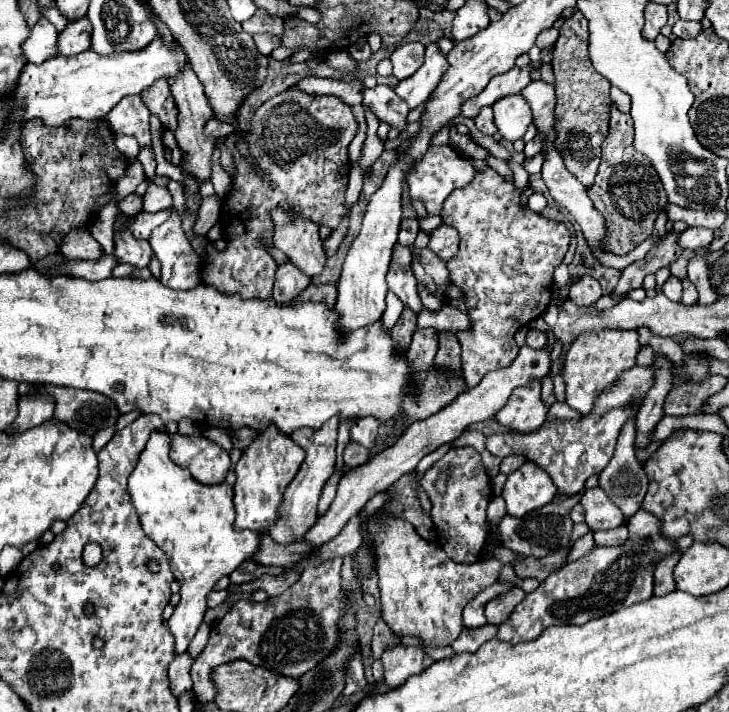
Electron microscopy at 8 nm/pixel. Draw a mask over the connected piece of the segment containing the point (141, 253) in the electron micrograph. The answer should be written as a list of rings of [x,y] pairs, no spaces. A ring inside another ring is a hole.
[[[133,218],[125,224],[121,232],[115,234],[115,256],[123,264],[131,264],[135,268],[147,268],[151,262],[151,246],[147,240],[137,240],[131,234],[131,222]]]

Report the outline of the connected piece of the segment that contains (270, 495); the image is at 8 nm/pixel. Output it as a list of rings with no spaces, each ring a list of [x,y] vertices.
[[[269,424],[265,430],[257,434],[257,438],[243,450],[235,474],[235,530],[259,530],[265,532],[273,520],[277,518],[277,508],[281,506],[283,492],[289,486],[289,482],[295,478],[301,462],[305,458],[305,452],[287,436],[281,432],[275,424]]]

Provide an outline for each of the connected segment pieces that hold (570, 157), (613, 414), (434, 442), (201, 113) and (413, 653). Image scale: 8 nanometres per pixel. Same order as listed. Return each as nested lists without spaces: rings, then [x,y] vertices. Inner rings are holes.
[[[577,10],[569,20],[559,28],[559,40],[553,52],[553,72],[555,72],[555,90],[557,90],[557,130],[559,152],[567,162],[567,170],[585,186],[591,188],[601,160],[601,142],[609,130],[609,110],[613,100],[609,98],[611,84],[595,72],[587,56],[587,20]]]
[[[633,366],[625,370],[619,380],[603,390],[595,400],[593,410],[587,416],[577,420],[551,420],[533,432],[505,432],[487,436],[485,448],[499,458],[507,456],[523,456],[525,460],[543,468],[553,484],[557,486],[557,494],[575,496],[581,494],[589,476],[599,474],[609,460],[613,458],[613,450],[617,444],[617,436],[621,428],[637,416],[639,404],[643,402],[649,388],[655,384],[655,366]]]
[[[549,334],[549,348],[547,350],[531,350],[529,346],[523,346],[519,350],[519,356],[515,358],[515,362],[509,368],[503,368],[503,370],[497,370],[497,372],[487,374],[477,386],[473,386],[471,390],[463,392],[449,406],[445,406],[443,410],[439,410],[439,414],[433,414],[431,418],[427,418],[423,422],[413,422],[403,432],[403,436],[399,438],[399,442],[391,450],[379,450],[371,458],[371,462],[367,462],[367,464],[363,464],[363,466],[359,466],[359,468],[349,470],[347,474],[343,474],[343,478],[339,480],[337,496],[335,496],[331,508],[327,510],[327,514],[319,516],[317,524],[307,532],[305,540],[311,542],[313,546],[327,544],[329,540],[333,540],[343,530],[343,526],[347,524],[349,518],[353,518],[355,514],[359,514],[359,510],[367,504],[367,500],[371,496],[375,496],[379,492],[385,492],[387,486],[395,484],[403,474],[413,472],[415,466],[419,464],[419,460],[425,454],[437,450],[443,444],[451,444],[455,438],[461,436],[461,432],[469,424],[475,424],[475,422],[483,422],[483,420],[493,418],[495,412],[509,400],[511,392],[517,386],[523,386],[523,384],[527,384],[531,380],[541,380],[549,372],[549,354],[551,354],[553,344],[555,344],[555,336]]]
[[[187,60],[187,64],[183,66],[183,70],[179,70],[177,76],[167,78],[169,86],[171,86],[171,94],[173,100],[177,104],[179,116],[177,116],[177,128],[175,128],[175,138],[179,142],[179,148],[183,150],[183,164],[181,168],[191,174],[197,182],[205,182],[211,178],[211,168],[213,168],[213,150],[215,150],[215,138],[209,138],[203,134],[205,124],[213,118],[211,114],[211,106],[207,106],[207,96],[203,92],[203,84],[199,82],[197,74],[191,70],[191,64]]]
[[[397,644],[387,648],[381,656],[385,666],[385,682],[389,688],[401,686],[409,676],[419,674],[423,670],[425,650],[421,646],[403,646]]]

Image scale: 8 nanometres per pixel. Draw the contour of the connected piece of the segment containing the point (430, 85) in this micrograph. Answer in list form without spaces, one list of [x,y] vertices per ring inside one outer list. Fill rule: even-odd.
[[[429,44],[425,52],[425,64],[411,78],[399,82],[399,86],[395,88],[397,96],[403,98],[411,110],[415,110],[431,96],[431,90],[435,90],[435,86],[439,84],[443,70],[447,70],[445,56],[439,52],[437,44]]]

